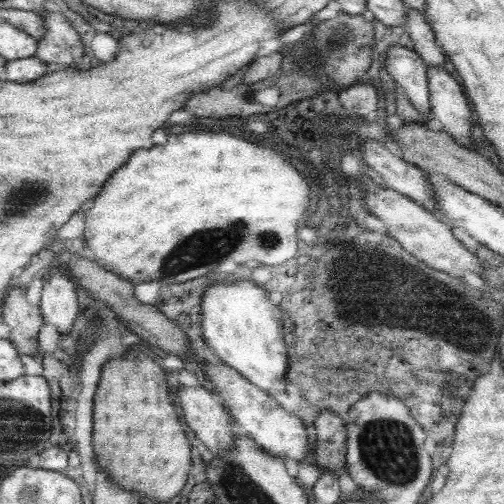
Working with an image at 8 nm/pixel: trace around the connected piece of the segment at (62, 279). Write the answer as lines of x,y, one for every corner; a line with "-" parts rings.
51,264
47,270
38,308
42,323
54,326
60,338
68,338
67,333
73,334
71,325
78,314
75,284
59,264

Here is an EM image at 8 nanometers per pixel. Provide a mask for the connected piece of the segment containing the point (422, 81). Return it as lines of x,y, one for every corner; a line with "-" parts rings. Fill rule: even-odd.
391,45
384,52
382,62
385,72
393,79
412,107
429,120
427,66
422,58
413,49

